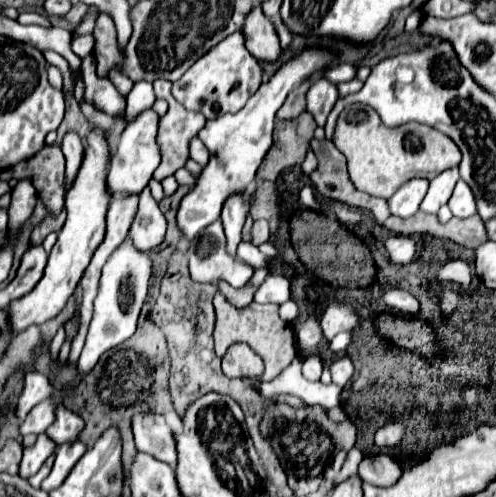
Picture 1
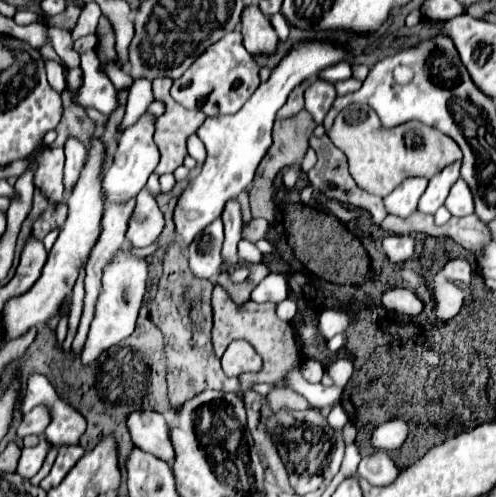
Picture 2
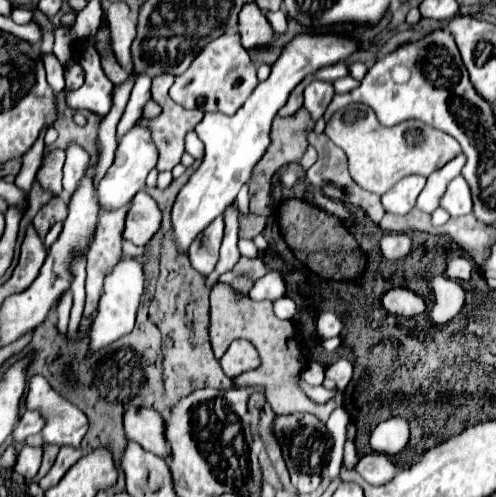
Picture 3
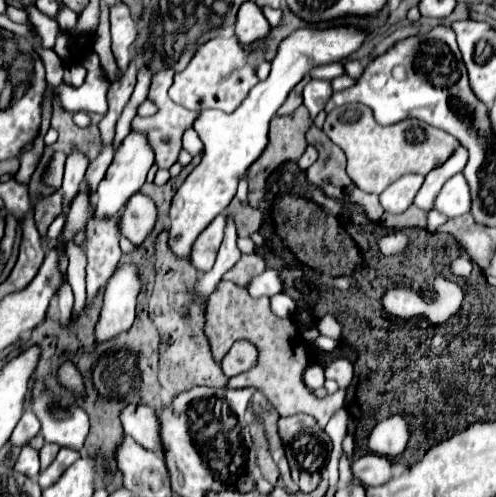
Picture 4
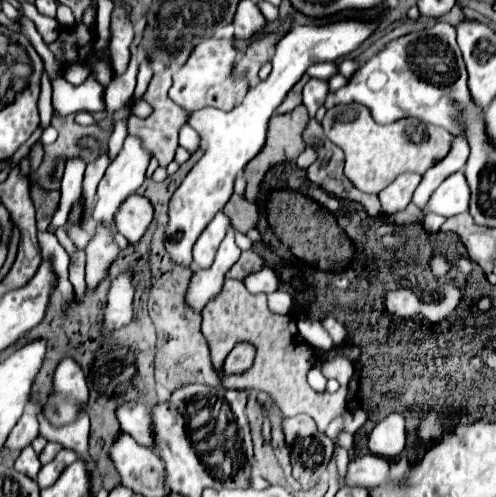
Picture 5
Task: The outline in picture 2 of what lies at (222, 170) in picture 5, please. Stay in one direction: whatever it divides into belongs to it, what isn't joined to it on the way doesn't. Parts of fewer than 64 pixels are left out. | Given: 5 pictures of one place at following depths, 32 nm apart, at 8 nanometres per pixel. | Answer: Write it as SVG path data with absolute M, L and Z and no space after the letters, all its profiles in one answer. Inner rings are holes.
M300 40L296 42L288 54L280 60L280 64L272 70L270 78L262 82L256 92L248 98L248 102L232 116L208 116L204 124L198 128L198 138L206 146L206 160L200 172L190 180L186 190L180 194L178 204L174 208L174 226L176 236L190 244L198 232L202 232L212 220L220 218L228 200L236 198L250 182L256 172L256 166L264 158L266 150L272 144L272 124L278 108L286 102L292 88L296 88L308 76L318 74L320 70L342 62L348 56L348 48L336 44L332 40Z

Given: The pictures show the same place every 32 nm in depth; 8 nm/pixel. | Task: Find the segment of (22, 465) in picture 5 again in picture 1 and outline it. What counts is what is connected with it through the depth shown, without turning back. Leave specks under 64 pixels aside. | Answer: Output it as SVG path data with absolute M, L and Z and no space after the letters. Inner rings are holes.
M40 434L34 446L24 448L24 456L20 462L20 476L22 478L34 476L40 470L40 466L44 464L44 460L54 452L54 448L56 444L52 444L52 440L48 440L46 434Z

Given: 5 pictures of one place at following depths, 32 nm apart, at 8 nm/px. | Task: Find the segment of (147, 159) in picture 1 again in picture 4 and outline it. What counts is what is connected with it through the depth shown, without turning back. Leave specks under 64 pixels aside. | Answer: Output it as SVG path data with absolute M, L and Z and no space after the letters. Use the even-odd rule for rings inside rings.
M130 132L124 138L118 152L114 154L114 160L112 160L106 176L98 184L98 190L96 190L98 204L94 210L94 218L96 220L98 218L110 218L116 212L120 212L120 208L124 206L124 200L128 200L128 196L136 194L142 188L142 184L146 182L146 174L148 174L152 164L154 164L154 152L152 152L152 148L148 148L148 142L144 142L144 136L140 136L138 132Z

